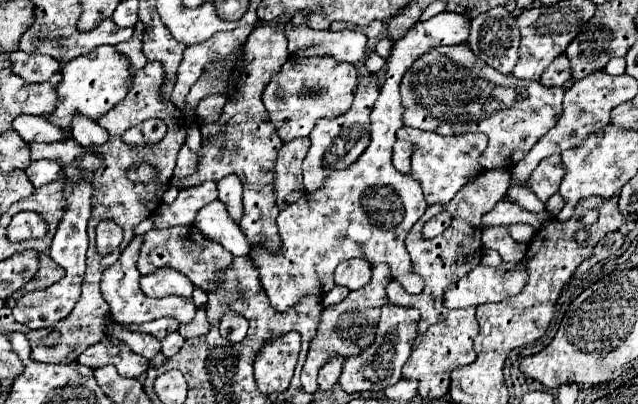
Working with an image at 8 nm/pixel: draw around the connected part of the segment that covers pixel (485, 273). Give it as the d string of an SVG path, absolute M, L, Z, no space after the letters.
M502 263L500 267L478 265L466 277L446 289L444 303L450 309L476 307L480 303L502 301L516 295L526 285L522 263Z

